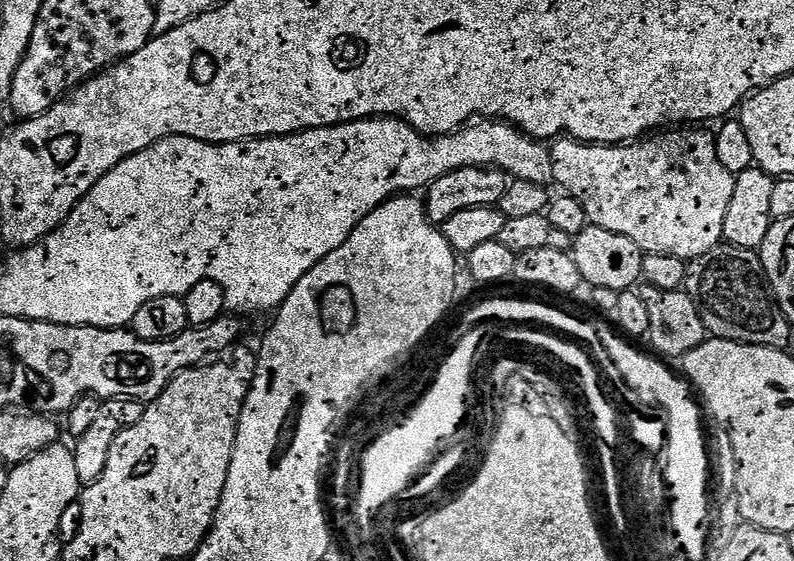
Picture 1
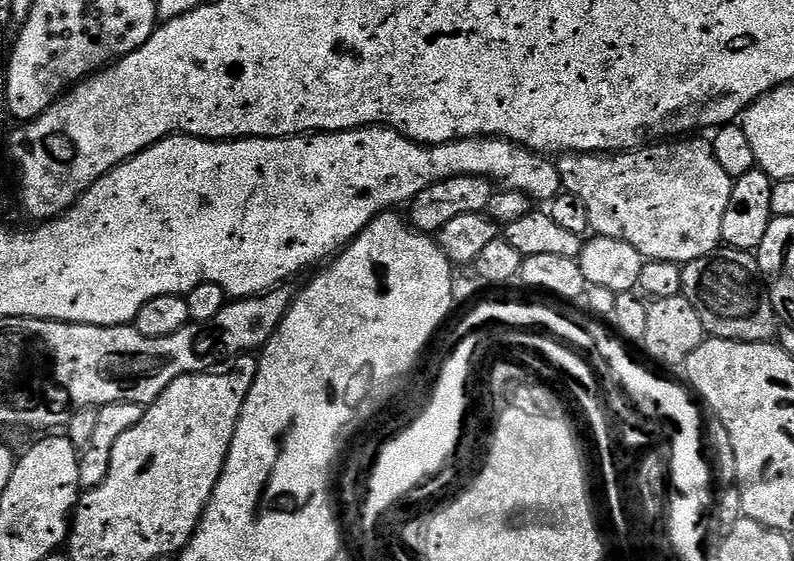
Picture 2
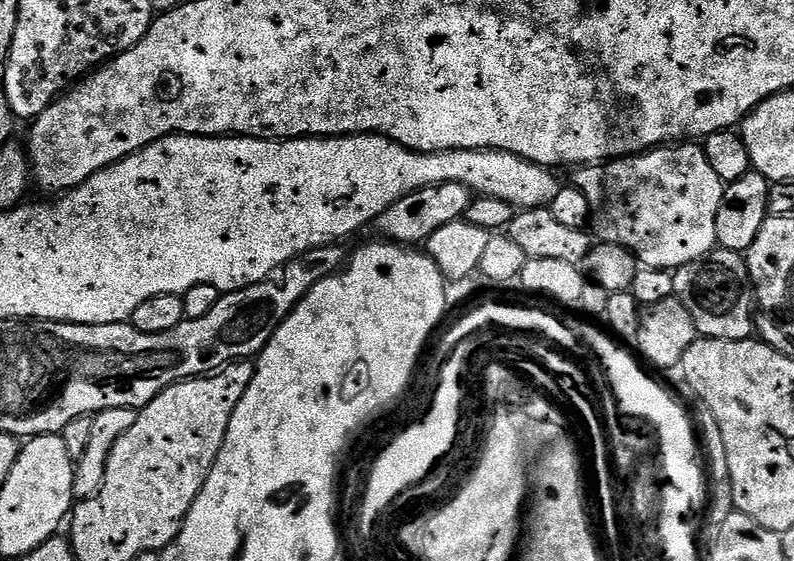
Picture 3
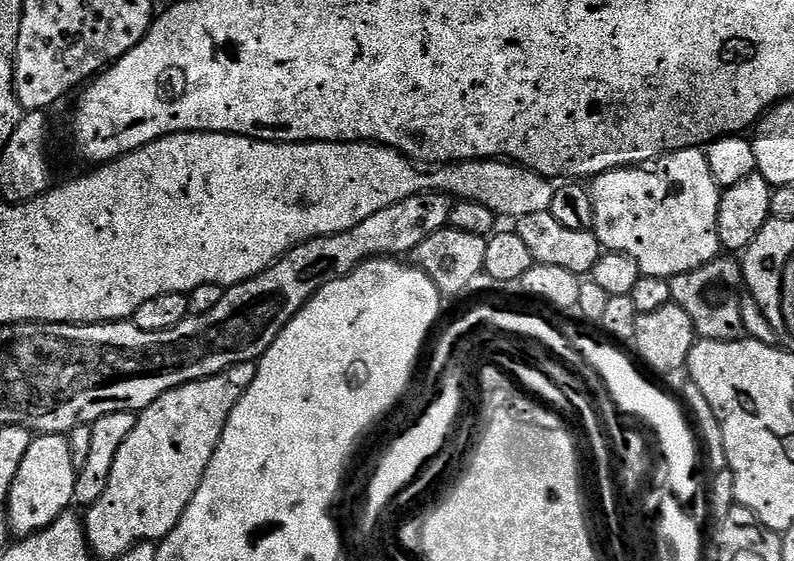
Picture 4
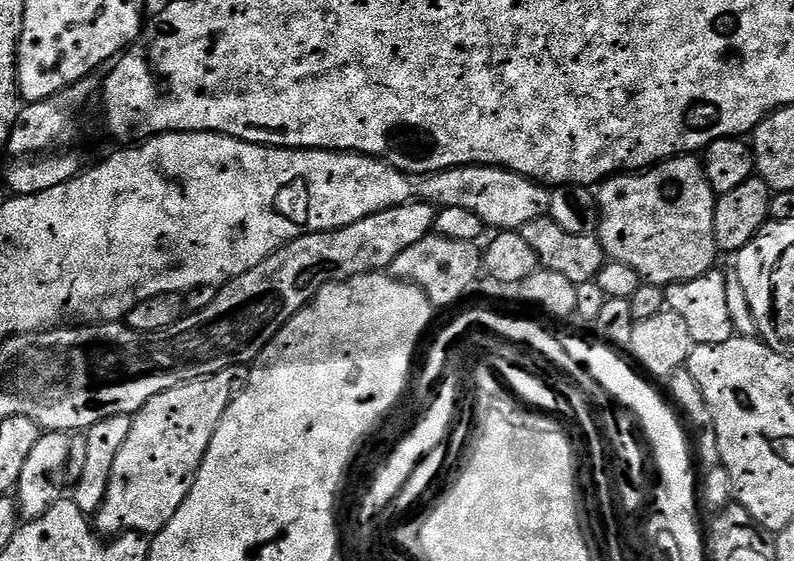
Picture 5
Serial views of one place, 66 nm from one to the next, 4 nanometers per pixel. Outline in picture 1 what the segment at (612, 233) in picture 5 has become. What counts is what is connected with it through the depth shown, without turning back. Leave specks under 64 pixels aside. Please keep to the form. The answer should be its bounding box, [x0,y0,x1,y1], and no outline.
[551,126,736,262]

